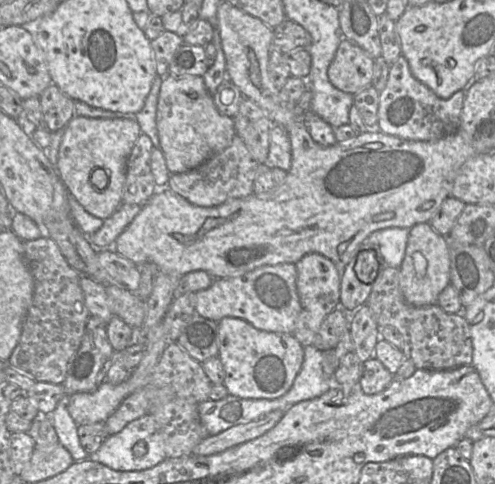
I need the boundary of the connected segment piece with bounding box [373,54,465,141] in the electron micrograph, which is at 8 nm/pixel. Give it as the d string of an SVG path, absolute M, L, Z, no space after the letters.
M401 54L396 59L396 61L390 65L389 76L388 76L388 80L386 83L386 87L379 94L378 123L377 123L377 127L375 127L373 129L378 129L379 131L381 131L384 134L396 136L396 137L399 137L399 138L404 139L404 140L411 140L411 141L436 141L436 140L439 140L441 138L444 138L444 137L451 135L451 134L458 131L459 125L460 125L460 115L462 112L464 98L465 98L465 91L464 90L460 90L460 91L455 92L448 99L439 98L431 89L429 89L426 85L424 85L420 81L418 81L413 76L413 74L411 73L407 59Z

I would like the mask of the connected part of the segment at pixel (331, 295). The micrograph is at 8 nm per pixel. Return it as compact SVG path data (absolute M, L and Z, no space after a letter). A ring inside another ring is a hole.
M310 253L295 263L297 271L296 287L300 301L293 336L303 347L313 345L315 336L323 320L334 309L340 307L340 273L334 263L318 254Z

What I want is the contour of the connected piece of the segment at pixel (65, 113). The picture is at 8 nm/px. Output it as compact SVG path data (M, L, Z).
M51 84L39 96L45 128L55 132L76 116L74 100L65 95L57 85Z

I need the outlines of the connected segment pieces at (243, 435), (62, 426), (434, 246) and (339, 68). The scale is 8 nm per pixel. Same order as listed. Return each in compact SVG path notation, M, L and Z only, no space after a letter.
M274 410L251 422L238 424L218 434L209 435L193 448L191 455L207 456L220 453L258 438L274 427L283 417L284 412Z
M66 398L59 401L49 416L58 435L59 443L70 452L74 461L86 459L88 454L80 444L77 432L78 424L68 412Z
M430 223L409 229L405 255L399 267L399 286L405 301L415 307L437 304L439 294L450 284L449 241L437 233Z
M342 38L328 68L332 85L355 95L372 84L374 60L358 45Z

